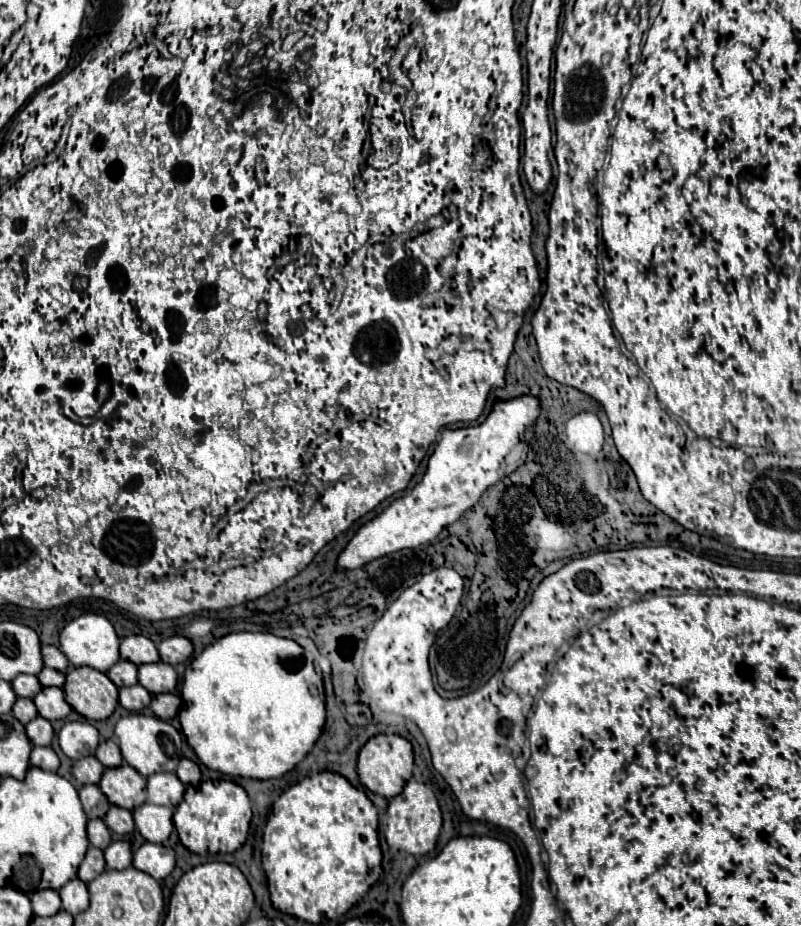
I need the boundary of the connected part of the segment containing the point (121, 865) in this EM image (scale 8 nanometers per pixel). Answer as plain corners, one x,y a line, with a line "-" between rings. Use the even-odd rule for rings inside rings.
116,840
112,842
106,850
104,850
104,858
106,858
106,866
110,870
124,870
132,864
132,852
130,852
130,844
124,840

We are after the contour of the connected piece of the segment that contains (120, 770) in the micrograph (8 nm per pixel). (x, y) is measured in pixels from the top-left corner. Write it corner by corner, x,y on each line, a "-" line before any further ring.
128,764
106,768
100,780
100,790
106,794
110,804
126,810
134,810
146,802
144,788
146,788
146,778
140,776

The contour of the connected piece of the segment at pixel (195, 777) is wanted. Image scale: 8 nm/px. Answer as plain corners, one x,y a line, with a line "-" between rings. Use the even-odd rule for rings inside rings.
182,758
182,760
178,762
176,776
180,778
182,784
198,784
198,782
200,782
200,768
198,768
192,760

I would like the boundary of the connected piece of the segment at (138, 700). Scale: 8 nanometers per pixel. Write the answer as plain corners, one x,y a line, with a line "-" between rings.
134,684
134,686
122,686
118,690
119,704
124,706
126,710
130,710
130,712
142,712
146,706
150,706
152,694
144,686

